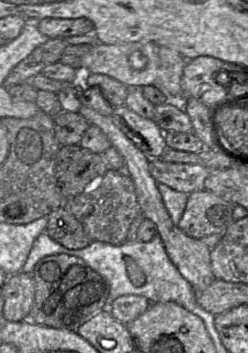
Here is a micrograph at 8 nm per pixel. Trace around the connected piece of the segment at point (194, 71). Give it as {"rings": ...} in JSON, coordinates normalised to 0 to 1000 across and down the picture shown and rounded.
{"rings":[[[863,161],[758,170],[730,224],[738,275],[677,275],[673,289],[746,314],[746,280],[790,278],[847,309],[915,278],[927,221],[883,204],[923,195],[931,178]]]}

